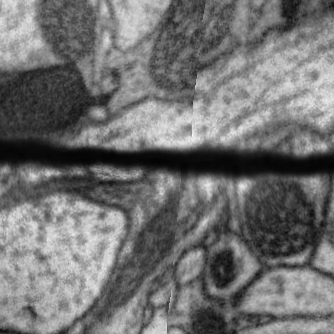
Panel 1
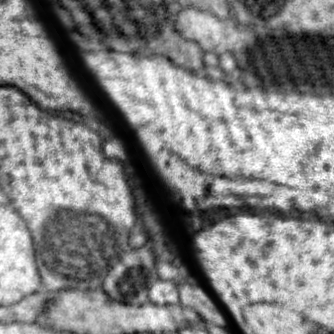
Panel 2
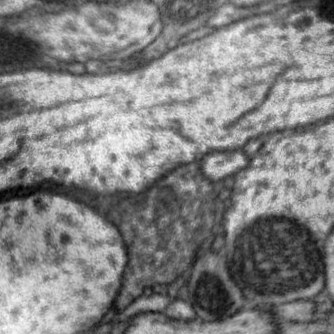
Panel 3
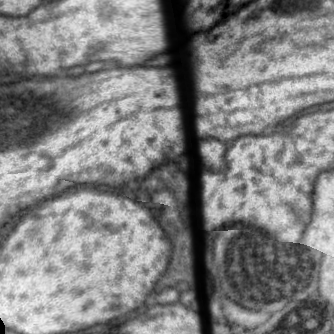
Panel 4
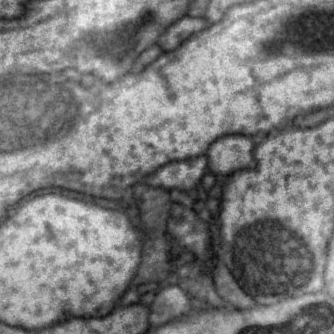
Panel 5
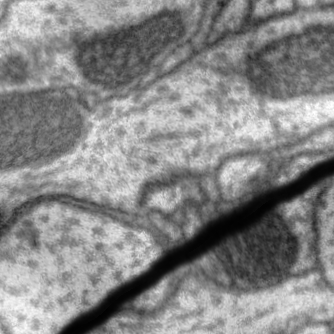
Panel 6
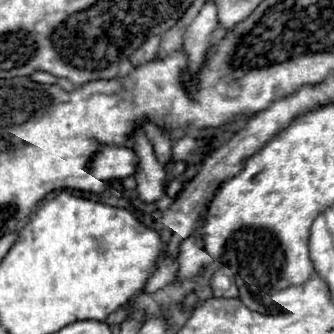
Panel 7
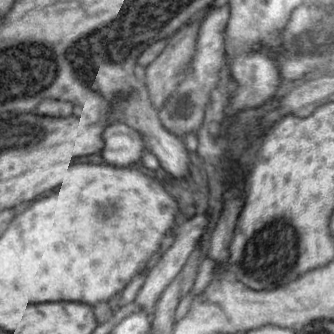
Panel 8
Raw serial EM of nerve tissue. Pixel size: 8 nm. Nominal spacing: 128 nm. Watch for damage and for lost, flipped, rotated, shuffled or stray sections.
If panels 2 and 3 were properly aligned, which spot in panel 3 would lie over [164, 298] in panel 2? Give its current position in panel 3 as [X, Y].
[181, 319]

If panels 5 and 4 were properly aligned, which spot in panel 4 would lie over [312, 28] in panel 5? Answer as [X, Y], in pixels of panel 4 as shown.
[274, 39]

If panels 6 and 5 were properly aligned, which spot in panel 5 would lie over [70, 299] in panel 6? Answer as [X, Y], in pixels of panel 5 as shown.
[58, 283]

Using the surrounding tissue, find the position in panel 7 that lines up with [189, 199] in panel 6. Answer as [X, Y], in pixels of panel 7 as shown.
[152, 173]

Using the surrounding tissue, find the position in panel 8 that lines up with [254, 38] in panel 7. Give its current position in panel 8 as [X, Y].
[274, 36]

